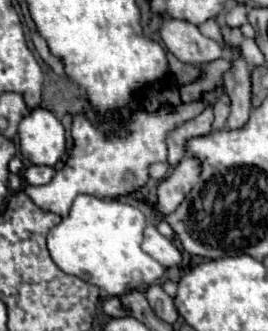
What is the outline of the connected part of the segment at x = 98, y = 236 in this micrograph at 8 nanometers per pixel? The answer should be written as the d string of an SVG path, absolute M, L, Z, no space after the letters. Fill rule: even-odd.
M78 195L70 207L70 213L48 233L48 249L54 263L62 271L104 289L108 295L122 295L124 291L140 289L142 285L152 285L164 275L164 267L140 249L144 227L146 217L138 207L132 207L122 201L102 201L98 197Z

